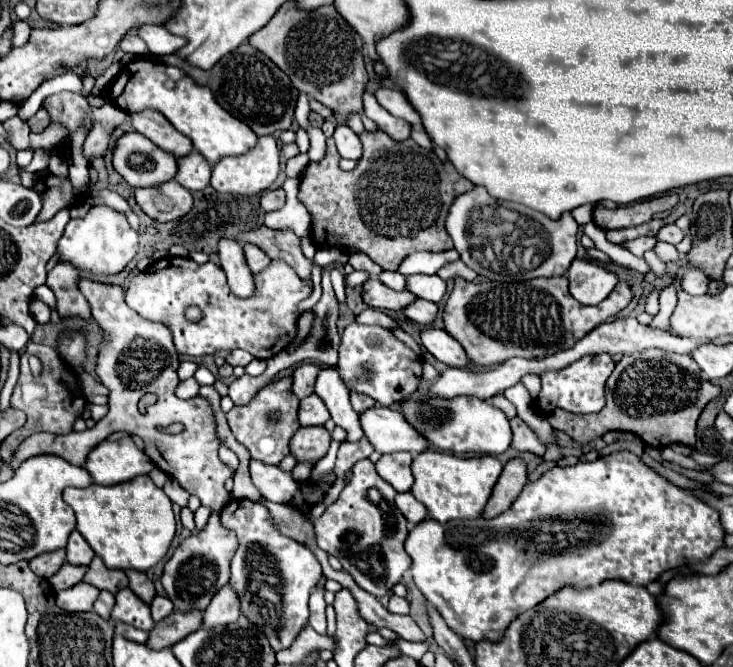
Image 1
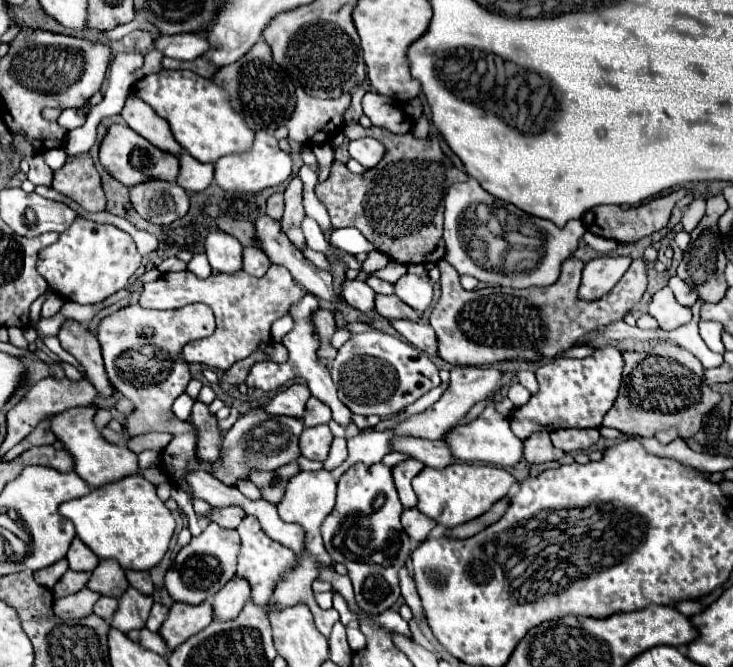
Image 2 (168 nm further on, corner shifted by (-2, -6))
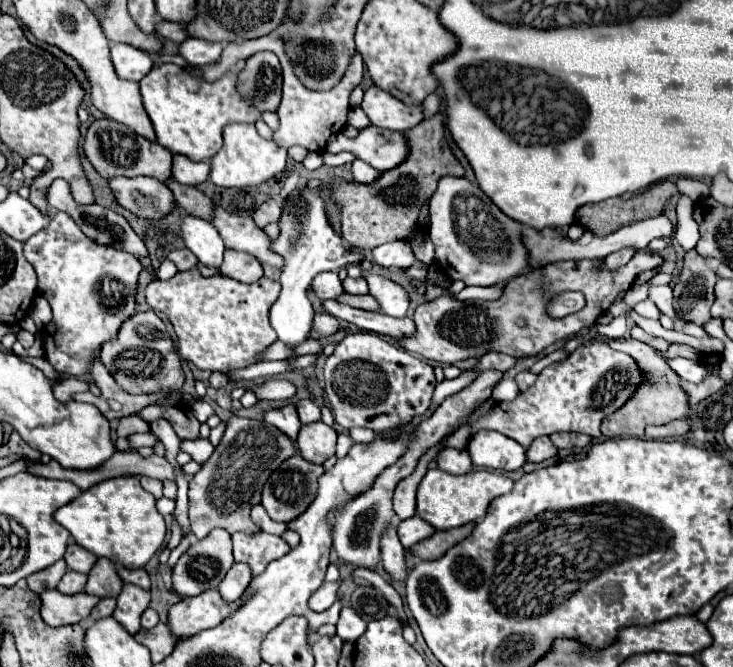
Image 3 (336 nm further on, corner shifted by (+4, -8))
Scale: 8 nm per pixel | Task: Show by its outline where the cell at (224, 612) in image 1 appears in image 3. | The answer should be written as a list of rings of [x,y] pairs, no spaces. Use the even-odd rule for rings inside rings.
[[[234,563],[220,583],[220,595],[226,601],[236,601],[252,581],[252,569],[246,563]]]

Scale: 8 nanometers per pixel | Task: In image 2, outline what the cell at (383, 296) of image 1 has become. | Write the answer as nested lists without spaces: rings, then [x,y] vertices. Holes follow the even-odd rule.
[[[354,279],[354,281],[344,281],[344,285],[342,285],[342,295],[344,295],[344,299],[352,305],[352,307],[356,307],[356,309],[360,309],[360,311],[364,311],[364,313],[370,313],[370,311],[374,311],[374,303],[376,303],[376,291],[372,289],[372,287],[368,287],[368,283],[366,281],[360,281],[360,279]]]

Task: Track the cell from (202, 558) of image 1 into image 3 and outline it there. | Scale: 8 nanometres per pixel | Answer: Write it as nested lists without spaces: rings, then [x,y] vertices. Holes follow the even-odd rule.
[[[214,529],[208,533],[208,537],[190,545],[190,549],[178,559],[178,563],[172,571],[174,589],[186,597],[200,595],[206,589],[216,589],[220,585],[220,581],[224,579],[224,575],[228,573],[228,569],[232,567],[232,563],[234,563],[234,557],[232,557],[230,533],[224,529]]]

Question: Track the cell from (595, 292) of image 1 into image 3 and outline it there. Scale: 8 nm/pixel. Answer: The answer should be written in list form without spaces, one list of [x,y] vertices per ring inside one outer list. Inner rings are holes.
[[[632,247],[620,249],[620,251],[612,253],[612,255],[608,255],[608,257],[604,259],[604,265],[606,265],[608,269],[618,269],[618,267],[626,265],[626,263],[632,259],[632,255],[634,255],[634,253],[636,253],[636,249],[632,249]]]

